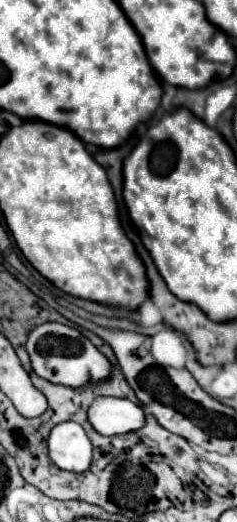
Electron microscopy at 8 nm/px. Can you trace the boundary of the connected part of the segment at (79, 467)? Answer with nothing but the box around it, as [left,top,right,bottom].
[47,421,93,473]

